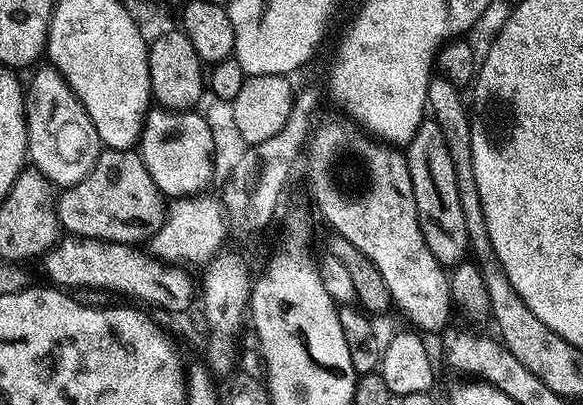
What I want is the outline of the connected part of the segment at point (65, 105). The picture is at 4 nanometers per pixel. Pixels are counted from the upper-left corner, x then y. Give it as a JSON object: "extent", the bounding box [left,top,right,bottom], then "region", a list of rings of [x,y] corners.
{"extent":[24,67,102,187],"region":[[[51,67],[37,68],[29,81],[26,81],[24,112],[28,127],[27,160],[53,186],[67,187],[74,183],[82,183],[90,175],[94,163],[98,163],[102,152],[100,136],[86,115],[86,107],[70,91],[66,79]]]}

